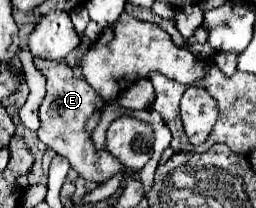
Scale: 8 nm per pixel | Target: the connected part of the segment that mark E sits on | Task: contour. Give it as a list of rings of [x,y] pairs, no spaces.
[[[33,58],[33,62],[35,62],[35,68],[47,78],[47,92],[39,106],[39,120],[41,120],[41,128],[37,132],[39,140],[47,148],[55,150],[57,154],[67,156],[67,160],[71,162],[71,168],[75,168],[79,176],[83,176],[85,180],[101,184],[109,180],[113,174],[123,172],[125,166],[107,150],[95,150],[91,138],[85,134],[85,120],[95,110],[101,110],[105,106],[103,100],[95,96],[95,90],[83,78],[75,78],[73,66],[69,66],[67,60],[51,62],[43,58]]]

